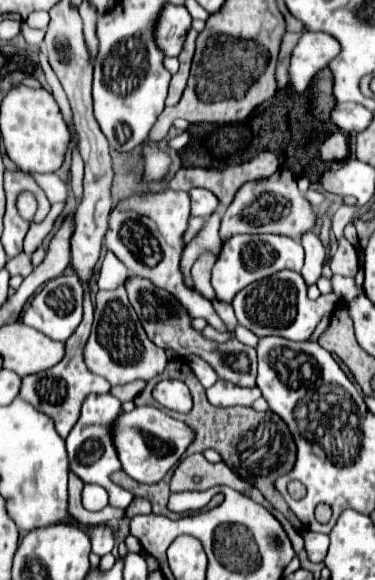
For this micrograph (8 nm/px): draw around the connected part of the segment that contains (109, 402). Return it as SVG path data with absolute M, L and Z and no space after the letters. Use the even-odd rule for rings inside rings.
M110 393L88 395L82 403L80 419L76 421L70 435L66 437L66 449L68 449L68 459L70 459L70 471L74 471L84 483L96 483L96 485L104 487L110 495L112 507L126 509L134 497L130 495L130 491L126 491L110 481L110 473L122 469L118 451L114 447L114 425L120 415L122 415L122 403L116 397L112 397Z

